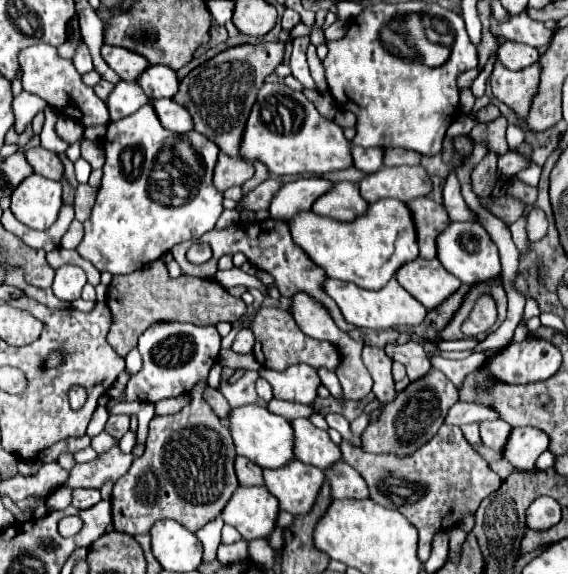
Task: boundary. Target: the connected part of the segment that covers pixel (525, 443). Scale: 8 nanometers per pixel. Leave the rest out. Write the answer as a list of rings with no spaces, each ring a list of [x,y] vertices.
[[[512,428],[508,442],[504,444],[502,456],[514,468],[532,470],[536,458],[548,448],[548,436],[536,428]]]

